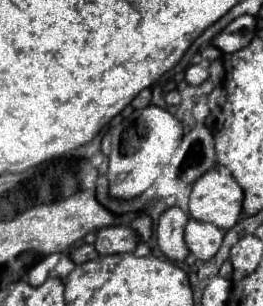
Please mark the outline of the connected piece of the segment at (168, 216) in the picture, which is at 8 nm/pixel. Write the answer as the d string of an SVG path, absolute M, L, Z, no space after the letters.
M178 205L166 209L158 221L158 245L162 253L170 259L182 261L188 255L188 247L184 243L184 227L188 223L188 213Z

